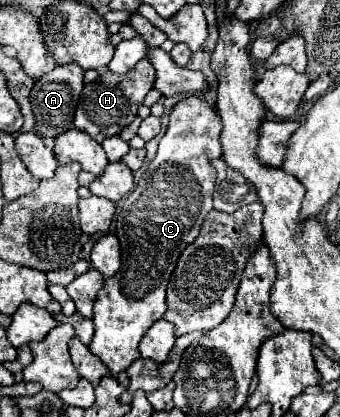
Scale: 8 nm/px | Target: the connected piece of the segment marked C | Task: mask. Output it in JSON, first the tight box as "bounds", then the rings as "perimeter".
{"bounds":[89,97,223,375],"perimeter":[[[187,97],[179,101],[169,113],[167,131],[159,141],[159,151],[155,159],[149,163],[145,171],[145,181],[137,181],[135,189],[127,195],[119,211],[119,217],[115,219],[117,239],[121,243],[121,267],[119,273],[115,273],[105,281],[105,287],[97,295],[95,315],[93,315],[95,335],[89,345],[91,353],[95,353],[109,367],[111,375],[119,375],[135,359],[139,359],[137,345],[141,337],[167,311],[165,289],[177,265],[179,253],[191,241],[195,241],[205,215],[213,209],[211,197],[215,189],[215,167],[211,165],[211,161],[223,155],[219,135],[221,135],[221,117],[213,107],[203,103],[199,97]]]}

